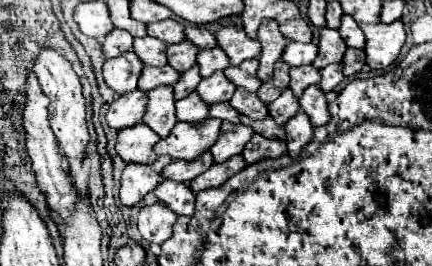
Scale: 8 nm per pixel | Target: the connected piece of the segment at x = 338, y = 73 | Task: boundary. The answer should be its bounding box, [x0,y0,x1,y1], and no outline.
[321,62,343,92]

